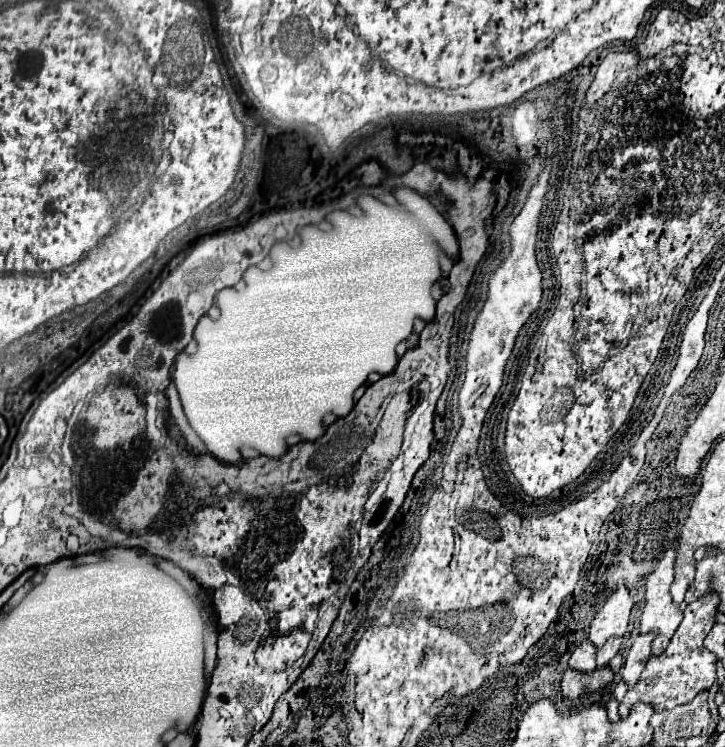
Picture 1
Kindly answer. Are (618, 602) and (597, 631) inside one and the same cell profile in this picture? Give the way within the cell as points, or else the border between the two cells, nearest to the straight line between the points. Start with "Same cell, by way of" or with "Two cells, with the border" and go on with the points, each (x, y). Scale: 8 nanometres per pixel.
Same cell, by way of (603, 632)

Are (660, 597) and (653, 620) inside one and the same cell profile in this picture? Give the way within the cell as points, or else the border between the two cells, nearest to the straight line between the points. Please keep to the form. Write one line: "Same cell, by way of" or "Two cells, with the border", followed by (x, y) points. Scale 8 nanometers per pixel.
Same cell, by way of (655, 609)

